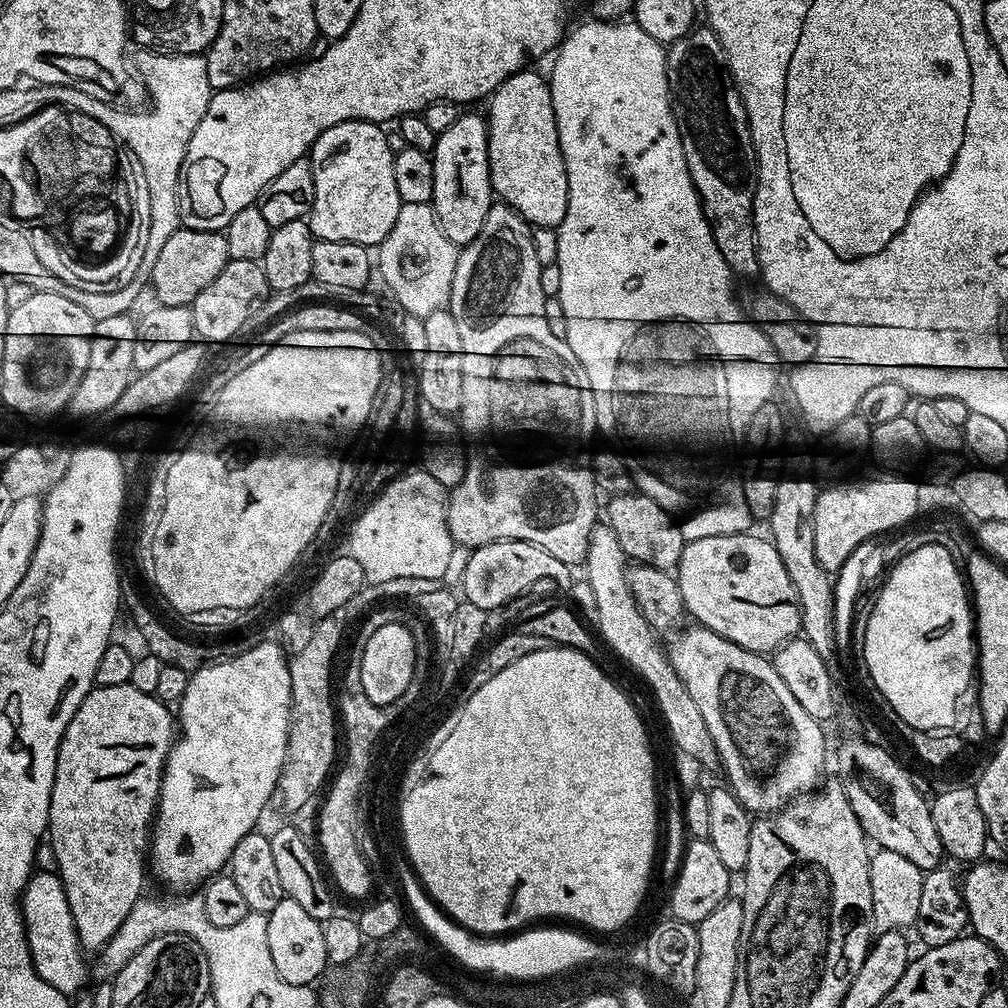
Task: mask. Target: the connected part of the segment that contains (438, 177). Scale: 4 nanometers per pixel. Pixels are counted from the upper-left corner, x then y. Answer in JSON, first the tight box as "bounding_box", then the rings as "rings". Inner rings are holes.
{"bounding_box":[430,114,494,246],"rings":[[[461,114],[450,130],[439,133],[430,153],[434,166],[434,194],[432,208],[440,229],[457,246],[478,238],[482,222],[494,203],[494,193],[488,169],[488,125],[485,117]]]}

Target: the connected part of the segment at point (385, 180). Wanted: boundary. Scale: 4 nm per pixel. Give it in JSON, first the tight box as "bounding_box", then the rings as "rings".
{"bounding_box":[306,120,401,246],"rings":[[[347,120],[330,126],[312,143],[310,163],[314,174],[314,202],[306,219],[315,239],[379,246],[386,234],[390,234],[401,202],[398,186],[394,183],[394,148],[388,145],[380,128],[383,127],[379,123],[370,120]]]}

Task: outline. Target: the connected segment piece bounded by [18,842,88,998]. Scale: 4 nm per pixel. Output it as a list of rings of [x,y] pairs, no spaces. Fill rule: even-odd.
[[[41,843],[36,849],[35,867],[39,870],[33,871],[18,901],[20,911],[24,914],[24,930],[28,934],[32,965],[43,980],[54,986],[54,990],[72,998],[83,986],[88,972],[84,969],[85,953],[76,933],[74,918],[70,914],[70,902],[66,898],[64,883],[56,873],[56,859],[51,843]],[[40,868],[44,872],[40,872]]]

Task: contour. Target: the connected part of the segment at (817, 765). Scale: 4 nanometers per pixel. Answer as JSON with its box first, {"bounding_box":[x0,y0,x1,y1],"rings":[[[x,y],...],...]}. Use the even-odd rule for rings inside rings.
{"bounding_box":[667,627,825,814],"rings":[[[685,627],[675,637],[677,640],[667,645],[668,660],[678,678],[682,678],[686,690],[690,690],[690,698],[694,698],[702,718],[706,718],[706,730],[710,730],[710,738],[714,738],[714,746],[720,755],[720,768],[728,775],[727,787],[750,814],[775,814],[796,796],[813,791],[825,775],[821,721],[810,718],[810,714],[802,710],[786,682],[778,678],[778,670],[774,670],[767,655],[746,650],[709,628],[691,627]]]}

